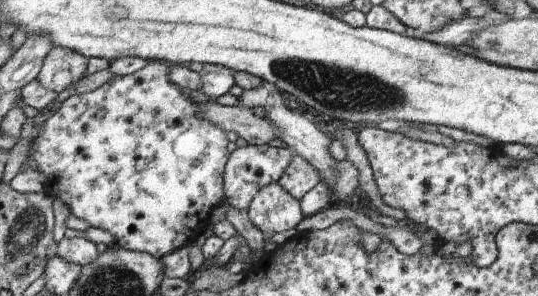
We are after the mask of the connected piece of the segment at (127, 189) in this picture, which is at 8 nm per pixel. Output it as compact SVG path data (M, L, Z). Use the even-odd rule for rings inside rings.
M150 61L141 70L127 76L116 76L96 91L76 92L66 99L58 111L45 121L43 131L32 140L31 148L21 170L38 170L52 183L53 190L68 206L74 217L83 219L92 227L108 231L114 236L116 244L130 251L139 251L162 259L180 248L194 242L211 225L212 210L223 202L225 197L225 169L231 159L228 132L201 117L200 104L184 96L182 88L171 80L172 65L168 62Z

